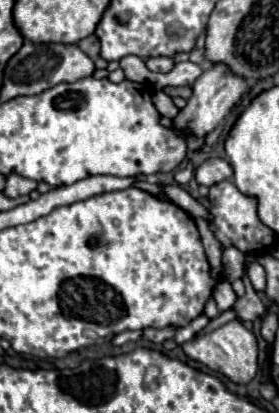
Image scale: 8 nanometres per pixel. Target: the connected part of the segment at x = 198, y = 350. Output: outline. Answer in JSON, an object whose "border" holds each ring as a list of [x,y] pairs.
{"border":[[[231,320],[231,322],[207,332],[207,334],[193,336],[189,342],[183,344],[183,350],[191,360],[201,362],[215,372],[225,374],[229,380],[233,380],[237,384],[251,382],[255,372],[257,372],[257,354],[259,354],[257,338],[239,320]]]}

